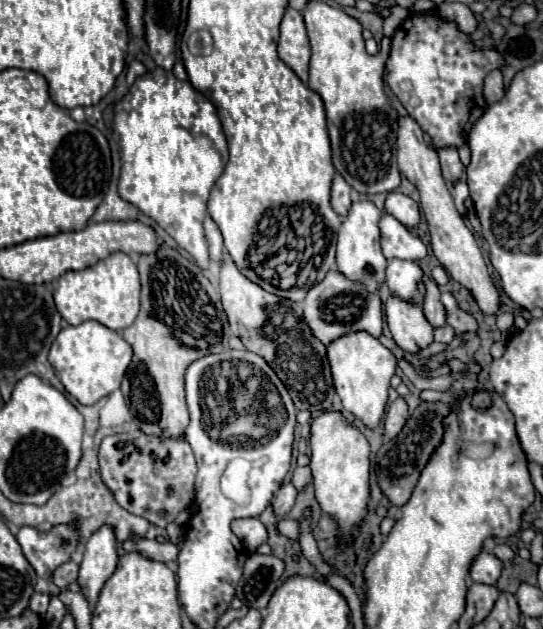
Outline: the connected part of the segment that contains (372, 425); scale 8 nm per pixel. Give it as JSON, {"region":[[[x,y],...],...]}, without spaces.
{"region":[[[360,331],[356,335],[344,335],[328,345],[328,359],[334,377],[336,393],[346,411],[360,419],[368,429],[376,429],[384,417],[390,379],[396,373],[396,357],[372,335]]]}

